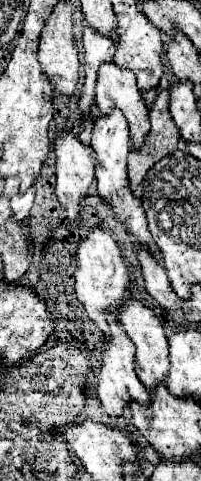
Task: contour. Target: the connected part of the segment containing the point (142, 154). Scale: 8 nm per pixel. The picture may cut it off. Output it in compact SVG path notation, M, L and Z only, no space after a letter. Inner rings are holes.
M161 89L153 105L149 107L149 123L151 123L151 131L145 137L143 145L141 147L133 145L129 151L127 177L129 177L131 191L135 191L141 185L147 171L157 163L157 159L177 149L177 143L181 139L179 129L175 127L169 115L169 91L167 89Z

